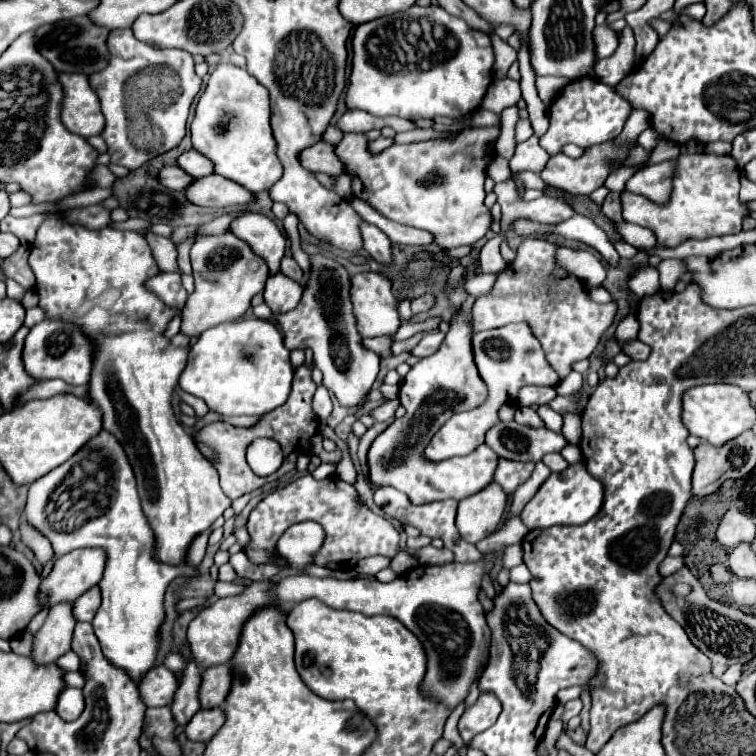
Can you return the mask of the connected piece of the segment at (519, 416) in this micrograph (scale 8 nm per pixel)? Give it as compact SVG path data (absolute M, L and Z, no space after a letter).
M518 407L516 409L516 415L514 415L514 421L516 423L522 423L522 425L528 425L528 427L542 427L542 419L536 415L534 409L530 407Z

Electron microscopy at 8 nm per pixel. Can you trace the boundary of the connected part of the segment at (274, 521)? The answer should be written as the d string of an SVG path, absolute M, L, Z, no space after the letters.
M310 473L296 479L294 483L266 495L250 513L248 517L248 535L250 545L246 549L248 557L254 563L273 563L280 556L276 543L284 529L288 529L294 523L302 521L316 521L324 527L326 539L318 553L314 555L314 563L330 569L344 569L350 571L360 559L370 555L384 555L388 559L396 557L400 553L400 533L398 529L384 519L382 515L372 513L364 503L360 503L356 489L350 483L344 483L342 479L326 477L322 481L316 481Z

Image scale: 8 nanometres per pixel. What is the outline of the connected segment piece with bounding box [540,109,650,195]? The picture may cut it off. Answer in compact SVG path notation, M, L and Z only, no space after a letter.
M634 109L632 115L628 117L622 133L618 137L614 137L612 141L606 141L602 145L592 145L592 147L586 147L582 157L578 159L572 159L572 157L566 157L566 155L556 155L556 157L550 157L548 165L544 167L544 171L540 173L540 177L544 179L546 185L554 185L554 187L560 187L560 189L566 189L568 193L578 193L578 195L590 195L592 191L596 191L598 187L604 185L604 181L608 179L608 175L612 171L616 171L630 155L630 149L636 145L638 141L638 135L650 127L650 117L644 109Z

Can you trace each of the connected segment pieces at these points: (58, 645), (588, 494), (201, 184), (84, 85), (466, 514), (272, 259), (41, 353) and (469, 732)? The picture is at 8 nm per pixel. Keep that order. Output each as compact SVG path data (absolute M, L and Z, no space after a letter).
M54 605L50 609L44 625L34 635L32 645L32 659L36 665L52 665L58 657L70 651L72 631L74 631L74 617L70 615L70 605Z
M584 463L570 465L562 473L552 473L536 491L536 495L526 503L522 511L522 521L528 529L552 527L552 525L582 525L590 521L602 505L604 489L584 467Z
M214 173L194 179L184 189L184 195L188 201L192 201L198 207L232 207L232 205L244 205L252 201L250 191Z
M58 73L58 81L64 91L60 113L64 127L80 137L100 135L104 127L104 117L100 111L100 101L88 85L88 75Z
M492 481L486 489L462 499L458 503L456 527L460 537L470 543L478 543L480 539L492 535L502 521L502 515L508 507L508 495L504 489Z
M246 213L234 219L230 227L236 237L250 243L250 247L266 259L270 273L278 271L278 261L284 255L286 237L272 219L262 213Z
M54 317L32 327L26 337L22 359L26 371L40 381L62 379L70 385L86 385L90 381L94 365L94 341L90 341L90 337L82 331L80 325Z
M482 693L478 701L470 709L466 709L458 721L458 731L460 731L464 745L470 745L472 737L492 727L500 711L502 711L500 701L492 693Z

